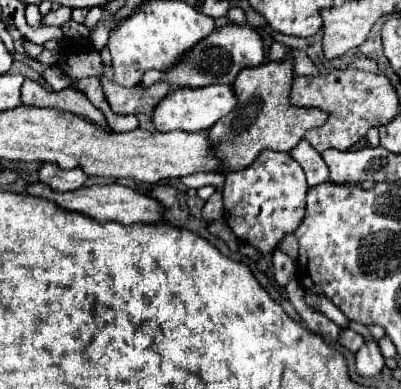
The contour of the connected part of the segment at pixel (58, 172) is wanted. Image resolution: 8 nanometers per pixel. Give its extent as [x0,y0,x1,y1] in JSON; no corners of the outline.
[39,164,87,192]

